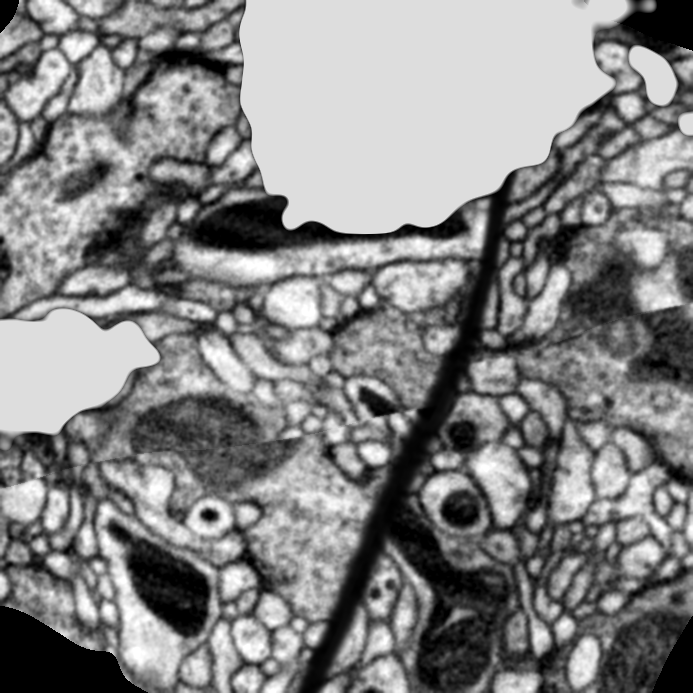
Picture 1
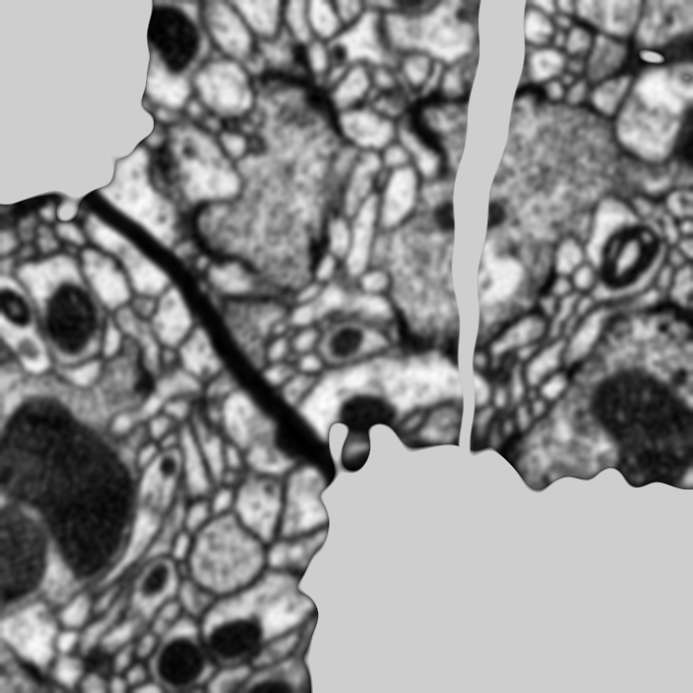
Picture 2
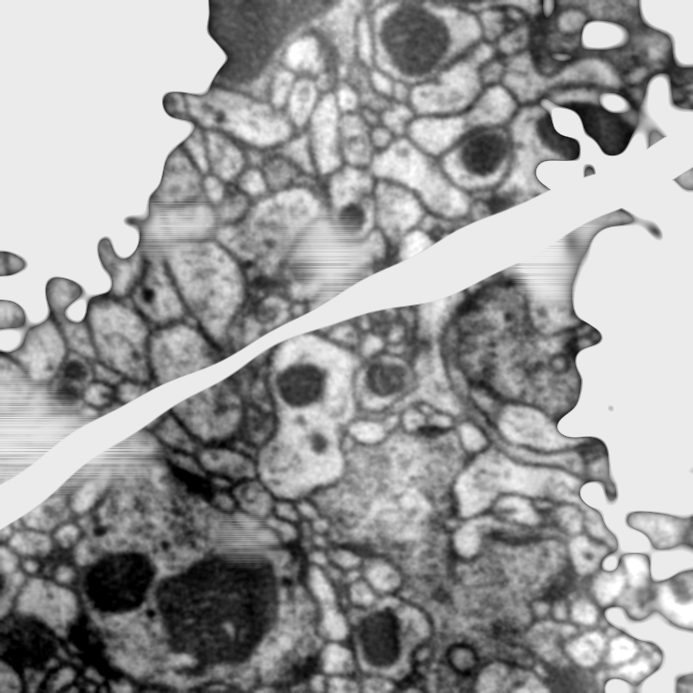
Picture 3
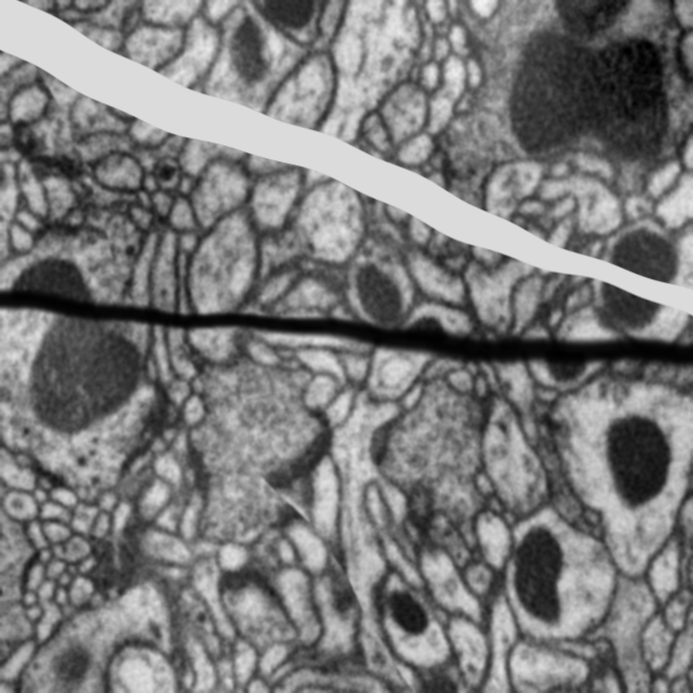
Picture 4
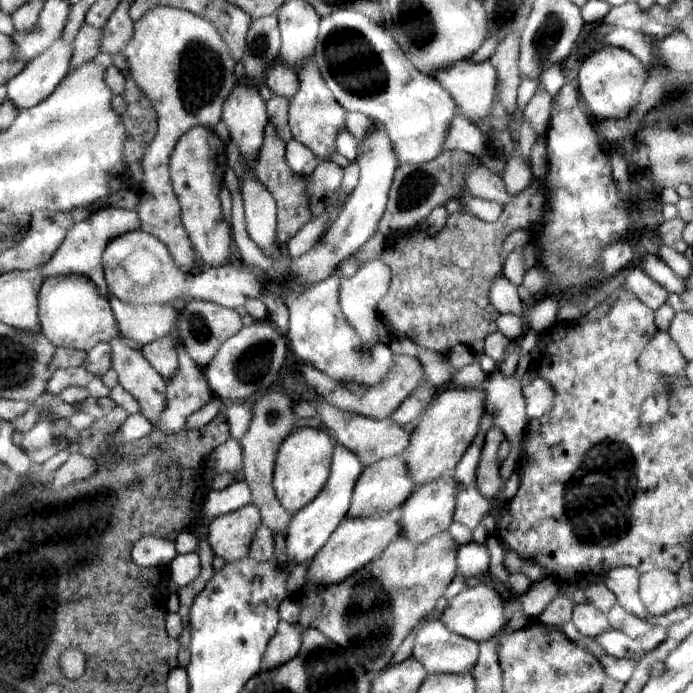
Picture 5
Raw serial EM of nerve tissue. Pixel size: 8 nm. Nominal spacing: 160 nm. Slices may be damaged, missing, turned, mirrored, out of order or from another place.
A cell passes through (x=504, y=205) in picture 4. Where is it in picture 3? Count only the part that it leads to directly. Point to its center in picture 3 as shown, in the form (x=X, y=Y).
(x=244, y=120)

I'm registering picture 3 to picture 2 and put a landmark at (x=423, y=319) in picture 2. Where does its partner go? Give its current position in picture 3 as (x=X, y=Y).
(x=364, y=464)

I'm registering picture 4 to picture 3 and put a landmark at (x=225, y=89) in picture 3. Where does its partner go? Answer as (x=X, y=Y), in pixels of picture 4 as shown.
(x=494, y=122)

